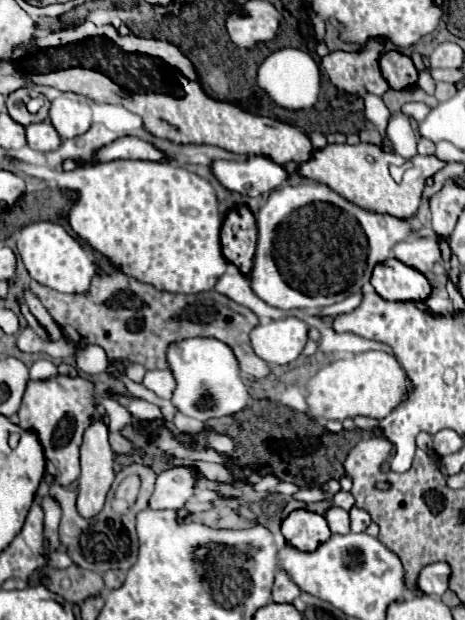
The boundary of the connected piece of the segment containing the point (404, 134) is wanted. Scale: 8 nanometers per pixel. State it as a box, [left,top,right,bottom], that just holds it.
[387,114,417,158]

